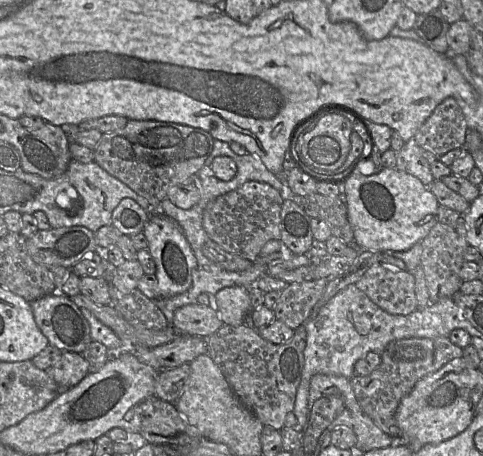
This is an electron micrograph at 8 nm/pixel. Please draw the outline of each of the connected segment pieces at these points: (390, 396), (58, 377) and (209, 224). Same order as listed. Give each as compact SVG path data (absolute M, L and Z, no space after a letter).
M449 337L405 338L391 342L381 353L379 366L369 375L356 376L351 385L357 402L364 413L383 432L396 440L400 429L396 422L396 412L402 399L414 388L416 383L446 365L453 359L463 357L463 348L453 344Z
M63 352L60 359L45 371L62 390L68 390L90 372L90 366L82 354Z
M247 181L208 203L203 212L203 227L210 239L226 252L255 261L268 241L279 239L283 201L280 192L268 183Z

